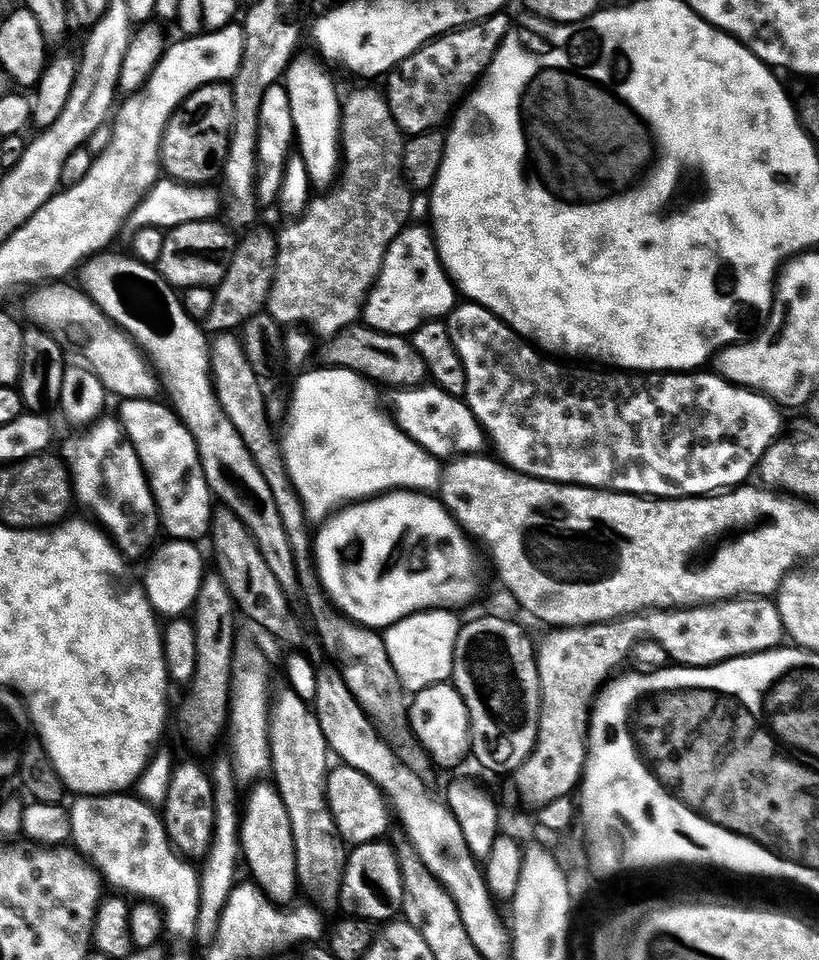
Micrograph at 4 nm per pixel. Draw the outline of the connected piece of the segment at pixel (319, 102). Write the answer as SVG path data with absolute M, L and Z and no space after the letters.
M302 56L293 59L286 73L289 110L292 112L295 128L294 140L298 146L300 143L298 156L311 183L317 189L331 189L337 183L338 173L342 168L342 96L340 100L331 74L323 68L325 65L319 59L316 61Z

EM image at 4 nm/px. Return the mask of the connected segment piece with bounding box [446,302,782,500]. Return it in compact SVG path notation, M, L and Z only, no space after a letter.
M471 302L457 303L448 313L446 323L450 330L450 338L454 341L454 350L462 358L462 366L466 366L466 403L474 418L484 429L487 439L496 443L500 450L499 457L513 472L521 476L532 476L535 480L549 480L555 484L579 484L582 488L603 488L614 492L627 492L630 496L645 498L663 498L666 500L682 500L689 496L710 496L735 490L745 483L751 472L757 471L760 460L769 447L781 439L781 409L766 396L746 388L738 388L719 374L629 374L624 370L600 370L591 372L588 368L563 368L563 363L541 354L524 337L519 336L509 324L499 320L490 310L480 304Z

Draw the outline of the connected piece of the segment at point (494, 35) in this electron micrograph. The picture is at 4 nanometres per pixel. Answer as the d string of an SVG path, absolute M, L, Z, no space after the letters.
M508 14L489 16L487 20L457 28L437 40L431 40L402 61L399 68L392 69L386 77L388 115L394 118L401 133L411 138L443 129L453 119L456 109L464 103L468 93L488 73L502 42L513 28Z

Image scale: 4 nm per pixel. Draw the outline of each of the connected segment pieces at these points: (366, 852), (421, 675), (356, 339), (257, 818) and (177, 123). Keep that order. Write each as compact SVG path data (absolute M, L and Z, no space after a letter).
M386 842L362 844L351 849L344 865L344 881L340 891L343 911L369 922L392 922L401 915L404 906L404 883L395 849Z
M451 611L427 612L410 616L385 631L385 644L391 664L407 693L415 694L431 685L447 683L453 674L453 652L461 623Z
M353 326L342 330L337 336L327 337L319 345L319 363L326 368L341 368L364 377L377 385L385 384L395 390L411 390L421 387L429 379L426 362L422 362L422 354L414 350L411 339L403 336L391 336L385 332L376 332L367 326Z
M268 782L259 783L248 798L248 806L243 807L242 823L238 828L238 843L243 859L248 859L251 879L257 888L277 906L285 906L298 896L296 878L296 847L290 826L290 814L282 802L279 792Z
M227 83L208 84L181 104L170 118L160 147L163 175L180 184L208 186L221 179L231 150L232 127L235 126L234 94Z

